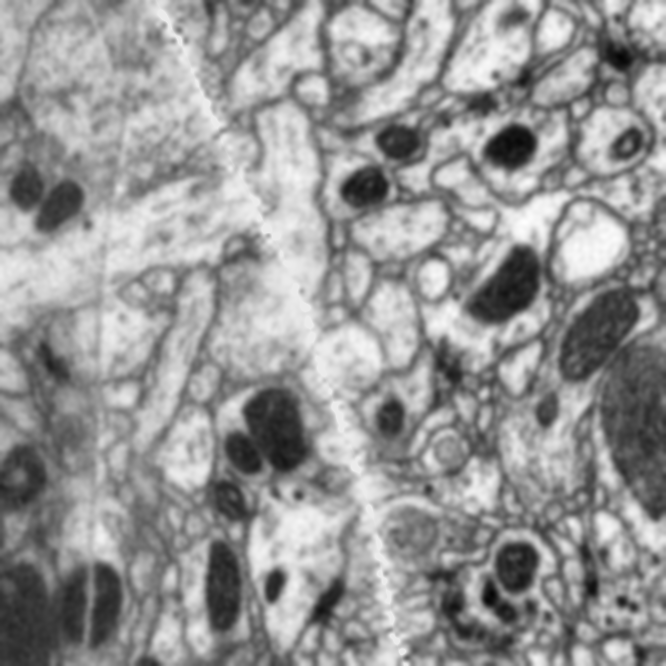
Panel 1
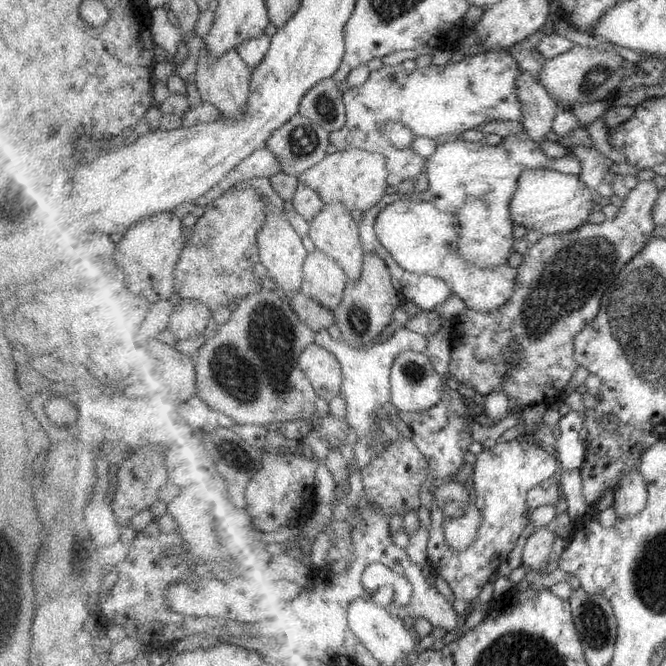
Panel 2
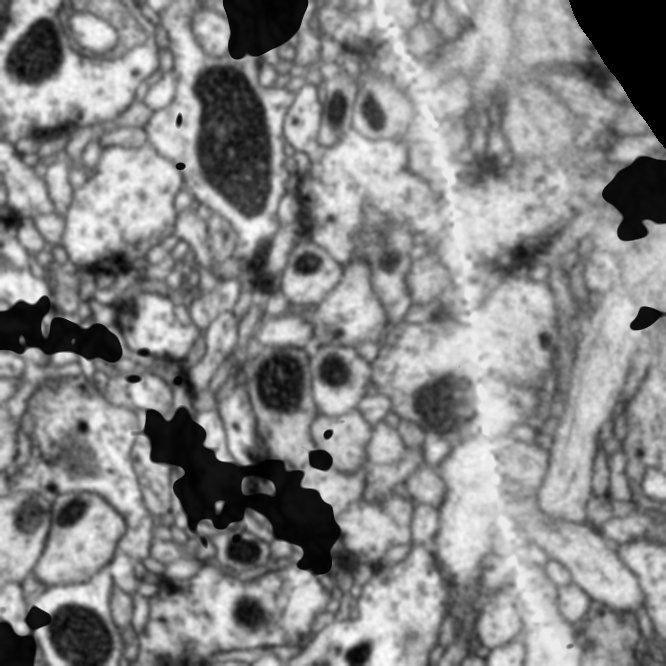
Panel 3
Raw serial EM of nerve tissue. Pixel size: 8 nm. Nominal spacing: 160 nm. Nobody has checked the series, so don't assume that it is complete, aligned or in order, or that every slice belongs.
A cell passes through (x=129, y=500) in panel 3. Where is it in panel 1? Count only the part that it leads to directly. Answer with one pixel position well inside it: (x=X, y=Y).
(x=650, y=436)

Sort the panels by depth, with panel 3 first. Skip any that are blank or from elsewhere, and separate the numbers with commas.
3, 2, 1

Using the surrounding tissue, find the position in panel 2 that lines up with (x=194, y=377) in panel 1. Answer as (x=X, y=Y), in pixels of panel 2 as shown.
(x=180, y=330)

